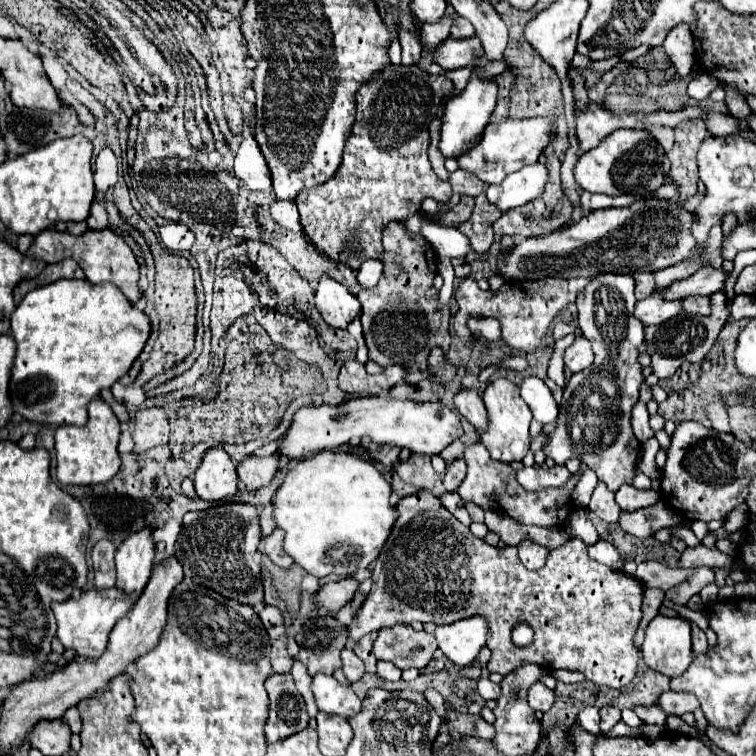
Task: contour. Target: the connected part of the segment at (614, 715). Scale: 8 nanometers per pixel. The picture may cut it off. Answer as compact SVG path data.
M614 706L600 708L600 730L602 732L608 732L618 720L620 720L620 710L616 710Z

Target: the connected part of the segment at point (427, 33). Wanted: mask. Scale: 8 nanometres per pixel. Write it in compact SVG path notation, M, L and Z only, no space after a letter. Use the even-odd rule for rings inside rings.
M448 5L446 12L436 24L422 24L422 54L432 52L442 40L446 40L450 34L452 20L456 18L452 5Z

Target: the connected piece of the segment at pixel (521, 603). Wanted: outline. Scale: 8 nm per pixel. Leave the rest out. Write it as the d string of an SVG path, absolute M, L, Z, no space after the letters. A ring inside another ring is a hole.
M428 490L402 498L396 504L396 510L398 518L392 532L380 556L372 564L372 590L356 612L356 618L346 626L348 648L358 638L386 626L412 624L414 620L452 624L456 620L480 614L486 616L490 626L490 672L506 676L522 664L538 664L548 670L564 668L582 672L592 684L614 690L626 688L634 680L640 660L640 650L634 646L634 636L642 620L644 598L644 586L636 578L624 572L614 572L608 566L590 560L580 538L570 538L560 548L550 550L546 564L540 570L528 570L520 562L516 548L508 546L500 550L490 546L484 538L476 538L470 528L460 524ZM518 622L530 624L536 634L534 642L526 648L518 648L510 640L510 632Z

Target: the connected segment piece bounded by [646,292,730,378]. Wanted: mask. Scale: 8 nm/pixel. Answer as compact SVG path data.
M724 292L712 294L710 296L710 306L712 306L712 312L708 316L694 316L692 318L692 314L684 314L682 312L682 314L670 318L670 322L646 328L648 352L652 356L652 368L654 368L654 374L658 378L670 378L682 366L682 360L686 360L688 354L690 354L690 362L700 362L708 354L708 350L716 342L724 322L730 316L730 312L726 308Z

